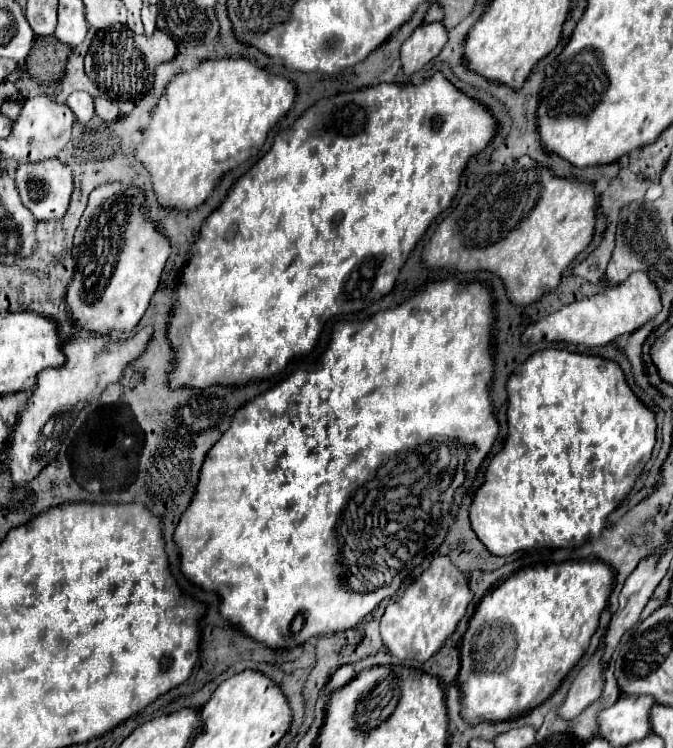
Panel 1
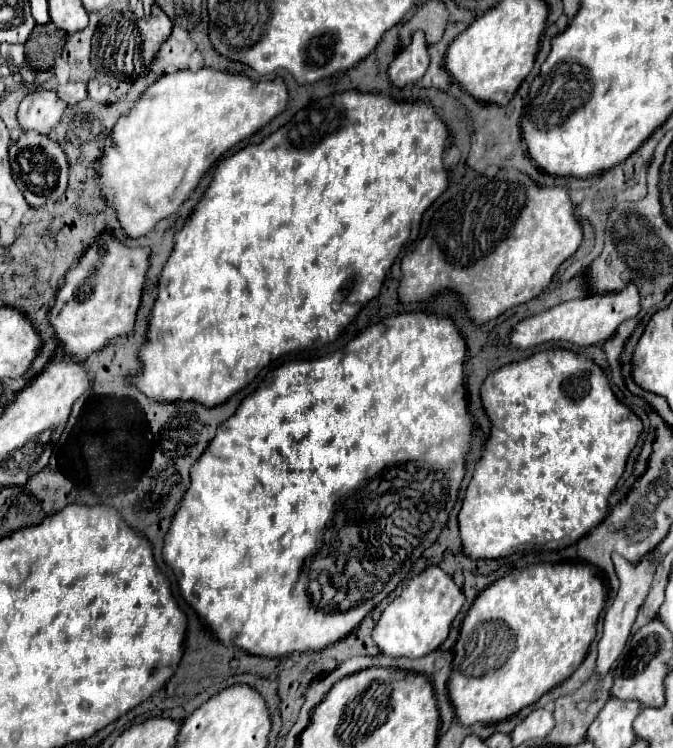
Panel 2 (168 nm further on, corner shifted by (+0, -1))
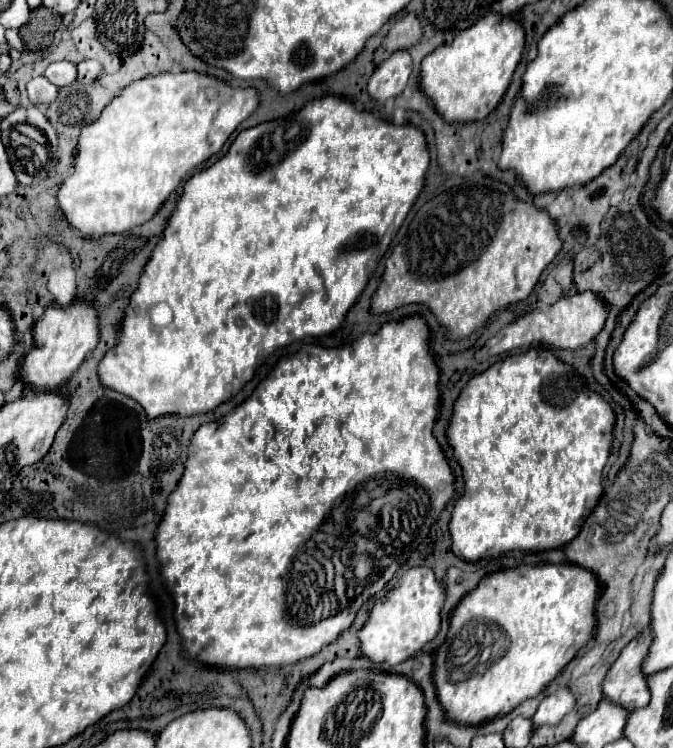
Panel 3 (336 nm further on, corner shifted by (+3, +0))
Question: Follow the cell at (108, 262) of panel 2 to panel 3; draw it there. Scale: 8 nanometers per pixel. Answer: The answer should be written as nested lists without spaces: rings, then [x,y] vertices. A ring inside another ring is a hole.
[[[90,303],[50,305],[44,315],[34,323],[34,345],[20,361],[20,379],[30,387],[58,389],[98,345],[98,315]]]

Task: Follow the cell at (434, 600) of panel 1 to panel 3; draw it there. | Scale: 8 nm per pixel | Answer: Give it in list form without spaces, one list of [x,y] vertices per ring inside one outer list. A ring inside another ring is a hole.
[[[414,567],[404,573],[400,583],[386,593],[384,599],[376,601],[368,621],[358,631],[362,653],[374,663],[398,665],[408,657],[422,651],[422,647],[436,639],[440,631],[440,611],[446,601],[444,587],[436,581],[430,567]]]

